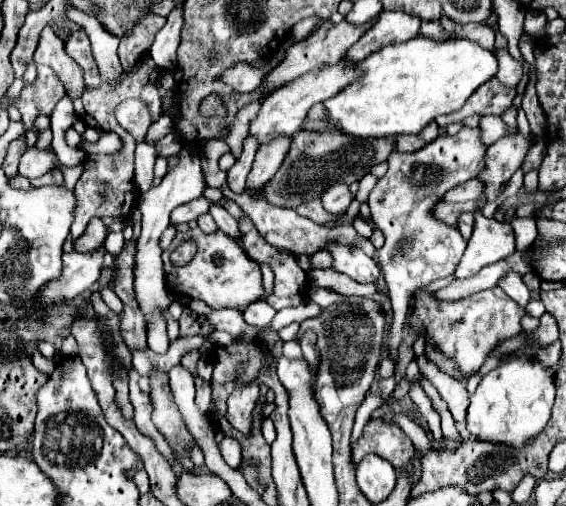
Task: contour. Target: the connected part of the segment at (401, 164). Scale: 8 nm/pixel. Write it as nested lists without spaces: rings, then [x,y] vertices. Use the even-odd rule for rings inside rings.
[[[463,127],[457,135],[439,135],[433,143],[421,147],[421,151],[401,153],[393,149],[387,163],[387,173],[377,181],[369,195],[369,207],[375,225],[385,235],[385,245],[379,249],[379,265],[393,307],[393,321],[385,331],[383,351],[397,365],[411,295],[419,287],[453,275],[467,247],[459,229],[433,219],[433,207],[443,193],[483,171],[485,145],[479,139],[479,129]]]

